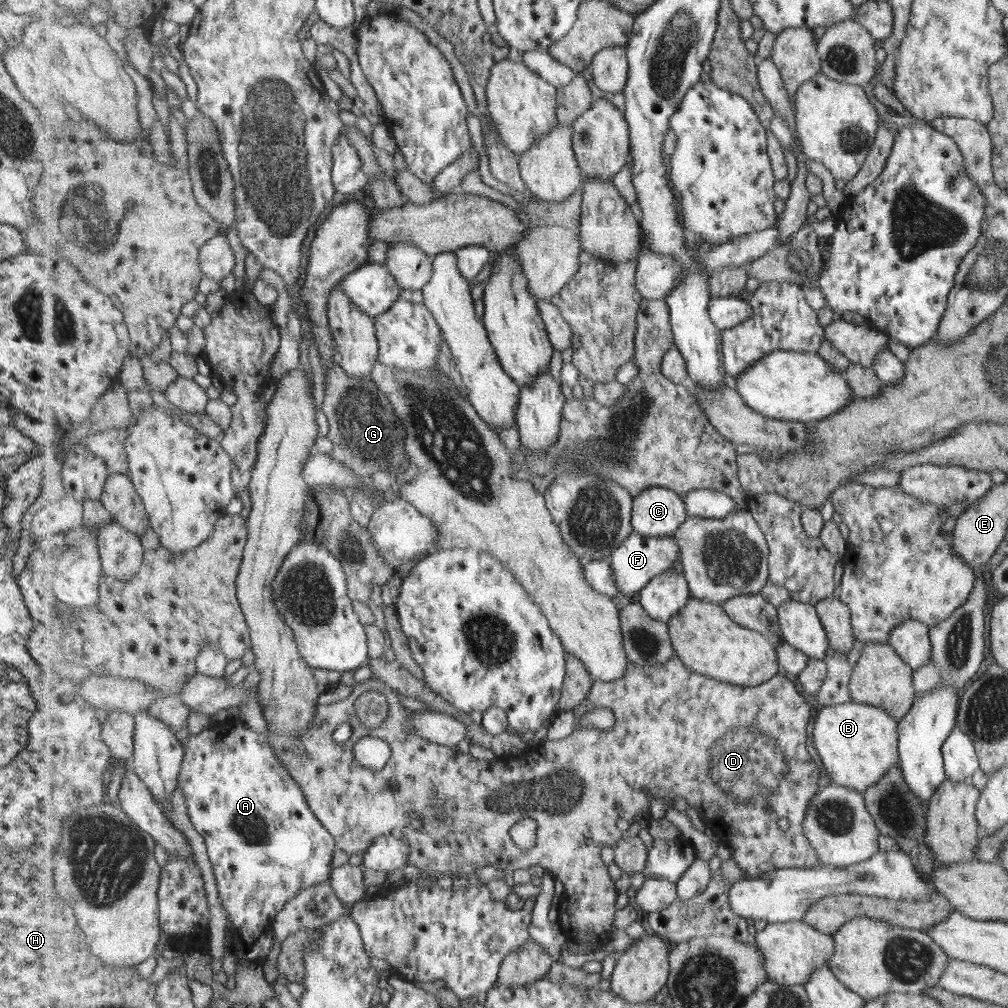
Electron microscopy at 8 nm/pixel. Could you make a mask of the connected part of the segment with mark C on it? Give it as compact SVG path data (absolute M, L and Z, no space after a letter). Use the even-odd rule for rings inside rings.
M649 487L634 497L634 531L647 537L672 537L689 518L686 501L674 490Z

